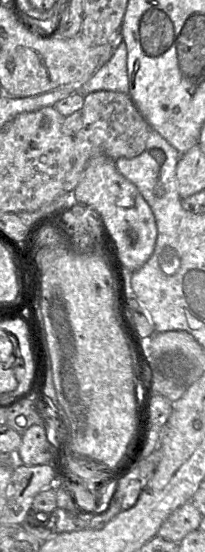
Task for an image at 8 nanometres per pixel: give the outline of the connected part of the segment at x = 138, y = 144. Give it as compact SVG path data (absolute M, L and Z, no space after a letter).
M96 91L84 96L81 109L82 127L73 137L72 167L64 178L65 192L74 191L87 163L94 156L105 156L113 161L139 156L146 146L151 126L140 114L129 94L113 91Z

